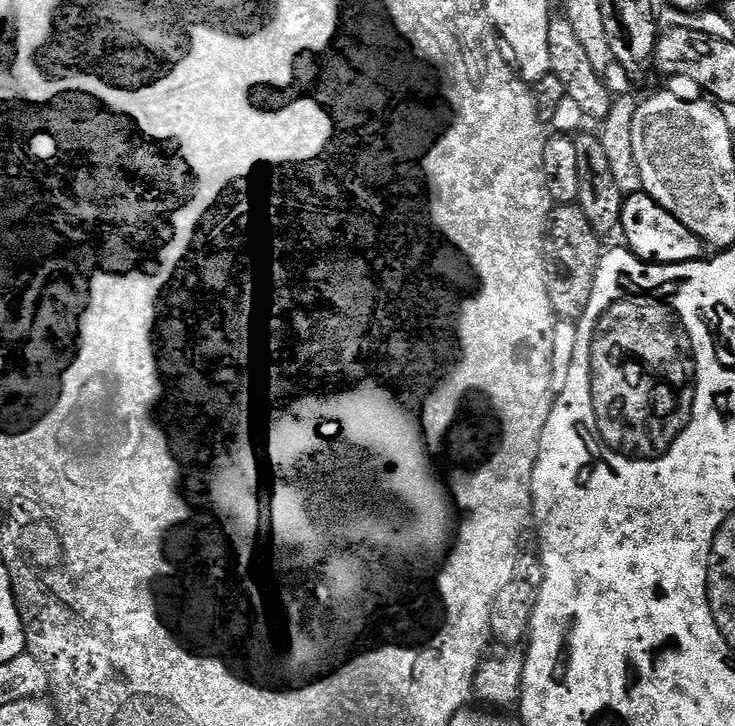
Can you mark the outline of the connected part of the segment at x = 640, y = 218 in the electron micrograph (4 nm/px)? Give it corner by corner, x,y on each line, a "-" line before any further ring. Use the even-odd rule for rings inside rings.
645,191
629,194
623,199
621,208
620,232
623,233
626,241
625,245
629,251
635,253
640,260
656,264
685,264
691,260
699,260
705,255
706,245
704,241
699,240
682,222
678,222
669,211
658,203
654,202

